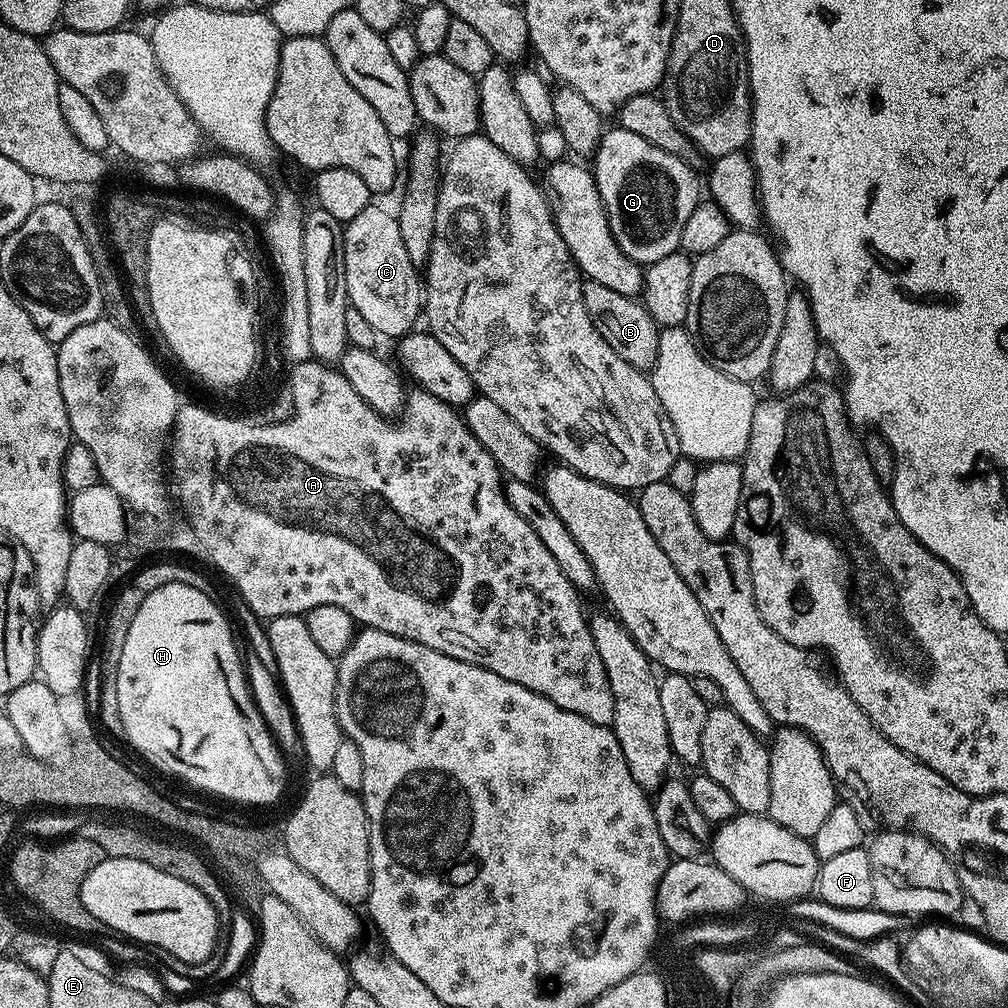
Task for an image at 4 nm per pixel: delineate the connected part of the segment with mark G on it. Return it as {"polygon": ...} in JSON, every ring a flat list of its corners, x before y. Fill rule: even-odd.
{"polygon":[[619,126,609,127,600,137,600,144,594,153,595,160,598,194,610,222,610,234,614,234,614,242,618,242,622,254,629,256,636,264,647,266,677,251,686,221,690,219,690,214,694,214,694,206,702,199,701,181,700,184,696,181,697,173,690,165,674,154,666,154,666,150,658,150,658,146,646,142,646,138,638,138,638,134,630,134,630,130]]}

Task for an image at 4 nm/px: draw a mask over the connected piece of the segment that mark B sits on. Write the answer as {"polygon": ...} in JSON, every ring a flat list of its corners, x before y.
{"polygon":[[585,279,582,298,586,302,586,314,590,314,590,322,594,322,606,346,610,346,610,350,614,350,614,354,618,354,622,362,630,362,630,366,642,373,647,373,656,365,658,338,662,329,654,322,654,318,650,318,637,297,618,294,618,290,602,286,602,282]]}

